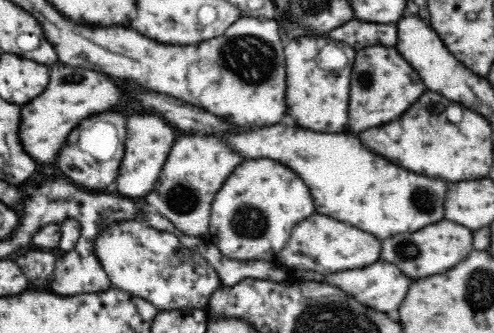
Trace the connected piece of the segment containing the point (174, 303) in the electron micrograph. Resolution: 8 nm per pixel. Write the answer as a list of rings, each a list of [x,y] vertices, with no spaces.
[[[118,220],[111,224],[96,238],[94,251],[114,287],[151,302],[160,311],[206,309],[210,297],[221,286],[216,269],[200,254],[186,248],[175,234],[150,227],[142,220]]]

